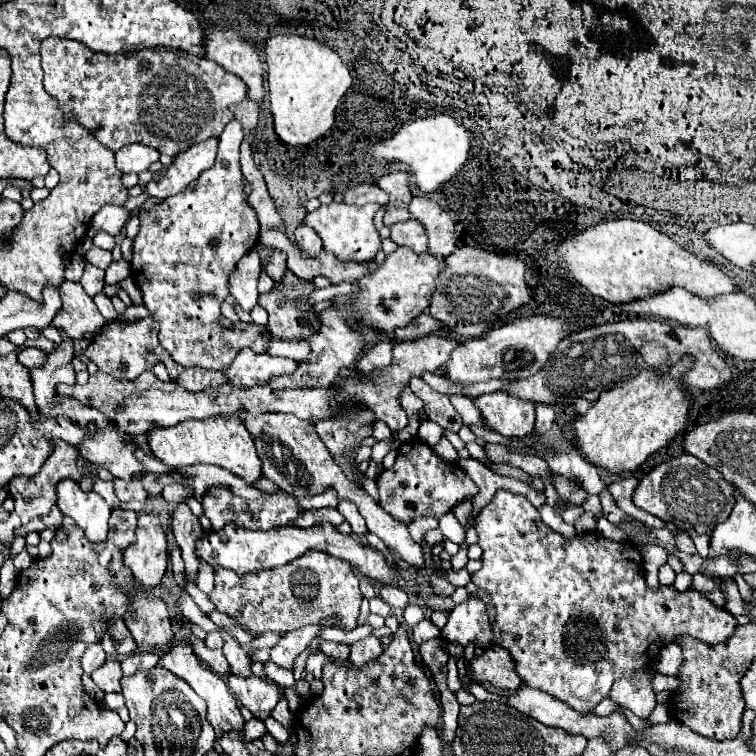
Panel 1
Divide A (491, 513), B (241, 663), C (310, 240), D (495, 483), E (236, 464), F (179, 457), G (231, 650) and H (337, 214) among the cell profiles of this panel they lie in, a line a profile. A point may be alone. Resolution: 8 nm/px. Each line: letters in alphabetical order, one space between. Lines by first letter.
A
B G
C
D
E F
H

